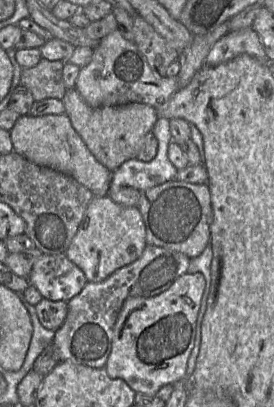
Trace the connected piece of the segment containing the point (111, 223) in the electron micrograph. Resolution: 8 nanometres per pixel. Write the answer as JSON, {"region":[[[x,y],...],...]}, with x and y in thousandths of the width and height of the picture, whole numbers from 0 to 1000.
{"region":[[[387,479],[387,482],[372,482],[372,484],[347,482],[328,494],[328,499],[321,501],[321,506],[310,516],[303,538],[285,558],[285,565],[281,565],[274,580],[266,582],[255,602],[248,604],[237,624],[259,644],[266,644],[274,651],[281,651],[303,666],[321,693],[365,693],[365,690],[376,690],[380,686],[387,686],[420,663],[438,661],[460,651],[489,644],[493,639],[500,639],[518,627],[518,619],[526,617],[529,607],[533,607],[533,558],[529,558],[529,548],[522,543],[522,536],[507,518],[504,506],[453,506],[442,501],[427,501],[398,482]]]}

